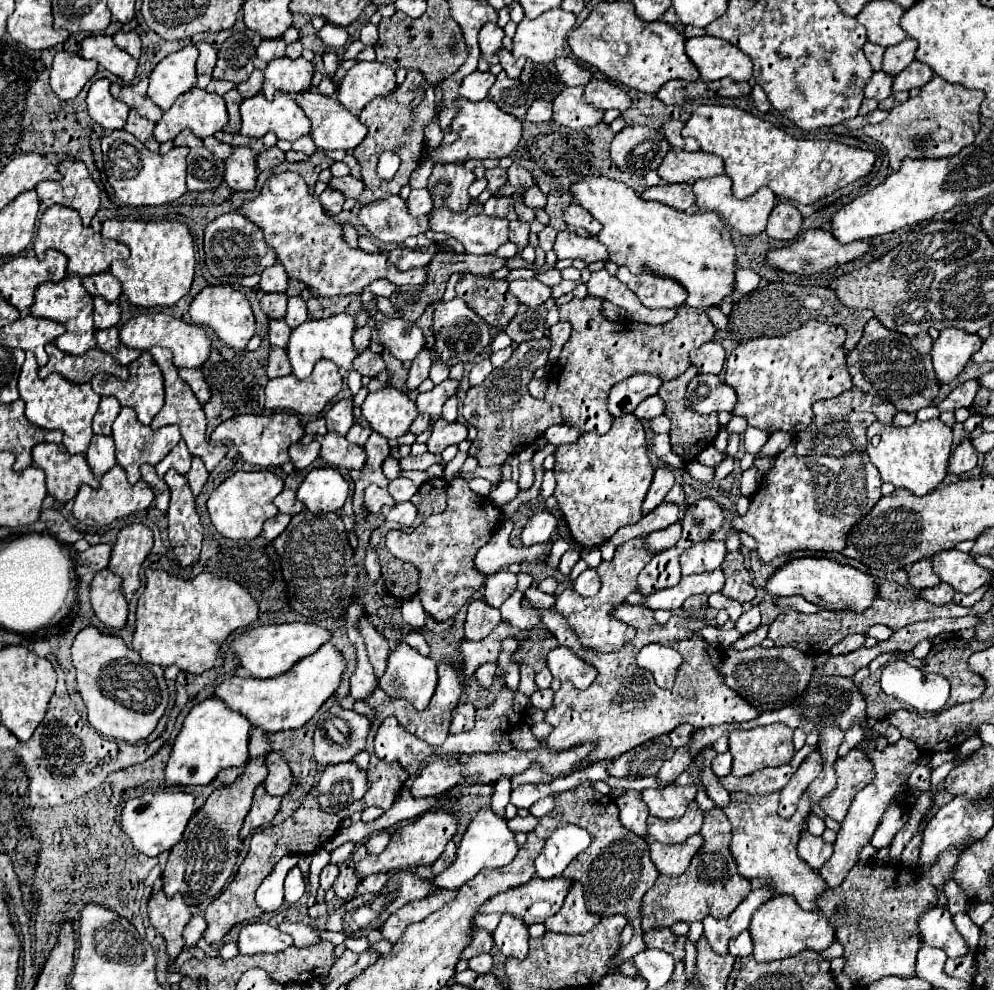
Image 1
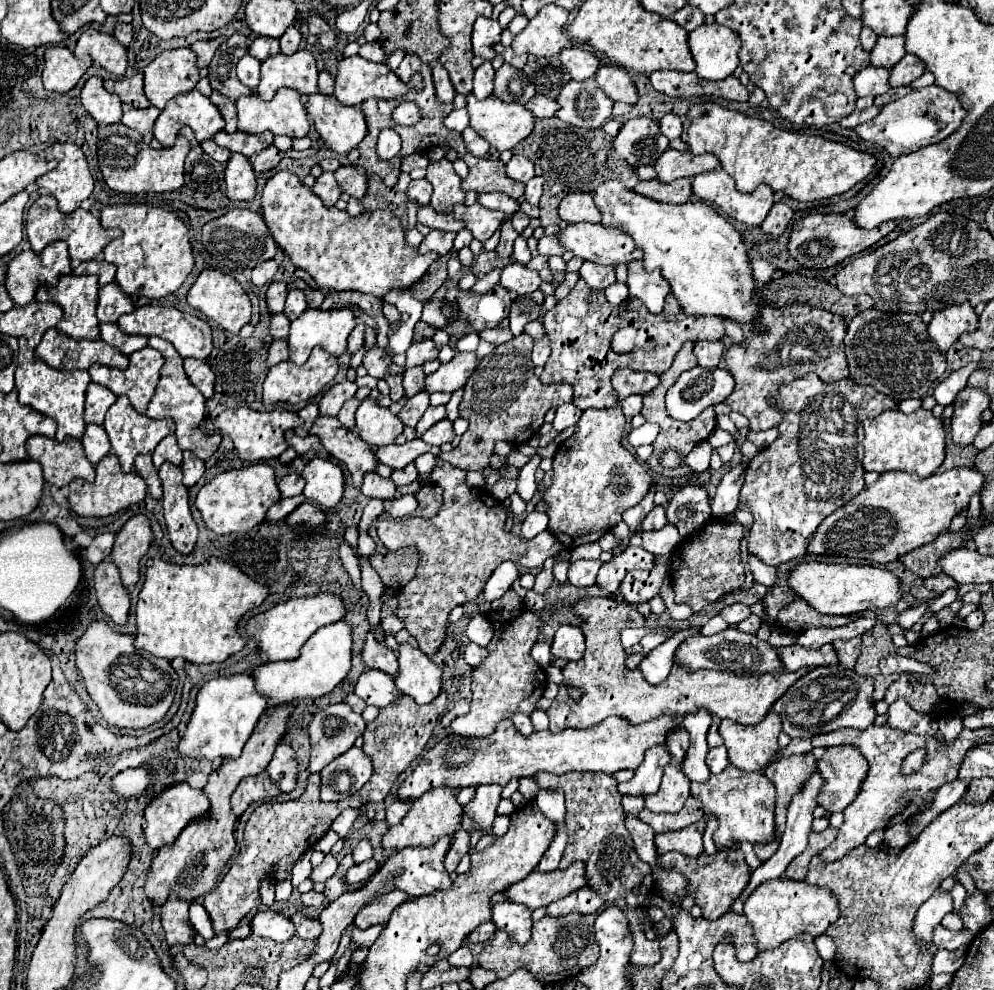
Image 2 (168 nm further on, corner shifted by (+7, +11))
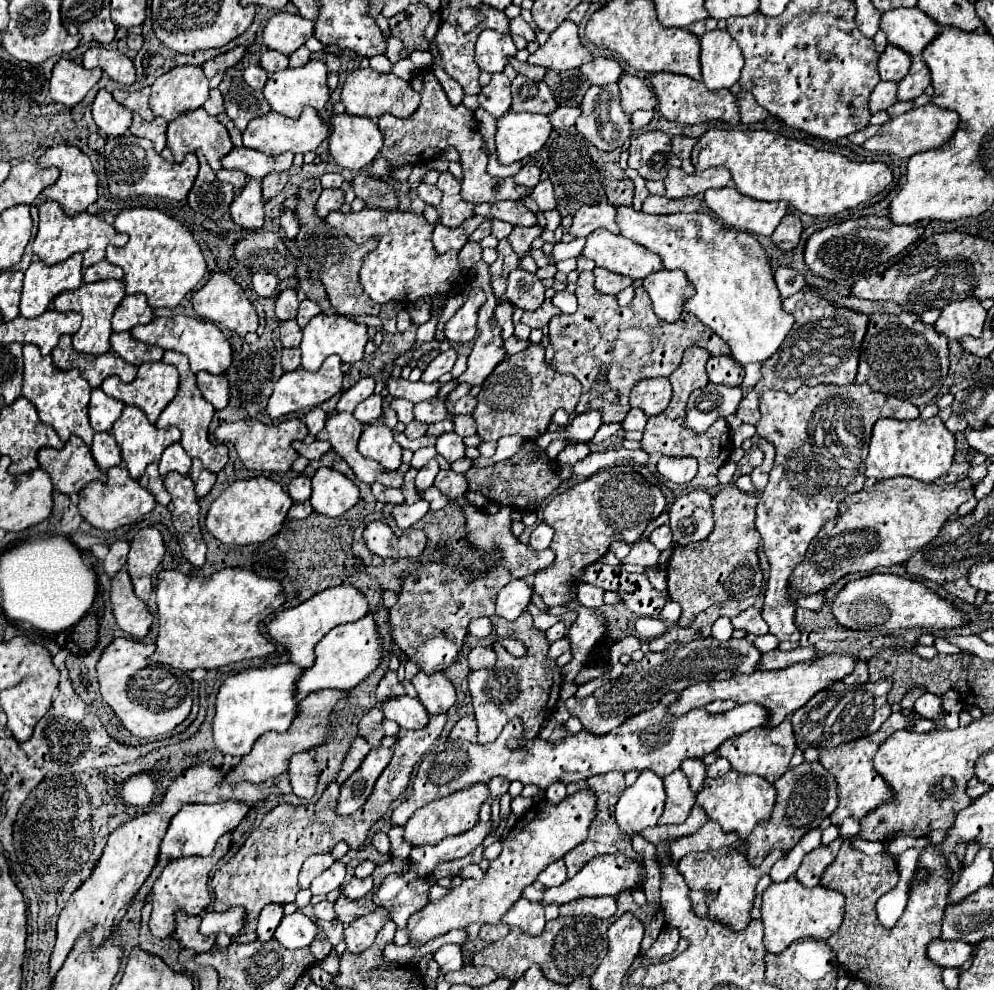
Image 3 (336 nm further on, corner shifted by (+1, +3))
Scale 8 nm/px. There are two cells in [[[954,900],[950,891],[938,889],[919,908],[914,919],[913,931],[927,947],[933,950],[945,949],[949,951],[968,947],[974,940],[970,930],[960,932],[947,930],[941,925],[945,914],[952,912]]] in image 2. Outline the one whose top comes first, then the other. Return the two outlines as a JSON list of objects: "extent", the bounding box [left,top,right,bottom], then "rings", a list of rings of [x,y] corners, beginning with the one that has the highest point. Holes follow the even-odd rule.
[{"extent":[913,889,954,950],"rings":[[[938,889],[919,908],[914,919],[913,931],[927,947],[934,950],[932,942],[934,928],[941,925],[945,914],[952,912],[954,900],[950,891]]]},{"extent":[932,925,974,950],"rings":[[[938,925],[938,927],[933,930],[932,942],[934,950],[957,950],[959,948],[968,947],[972,940],[974,940],[974,935],[967,929],[963,929],[960,932],[954,932],[952,930],[947,930],[942,925]]]}]

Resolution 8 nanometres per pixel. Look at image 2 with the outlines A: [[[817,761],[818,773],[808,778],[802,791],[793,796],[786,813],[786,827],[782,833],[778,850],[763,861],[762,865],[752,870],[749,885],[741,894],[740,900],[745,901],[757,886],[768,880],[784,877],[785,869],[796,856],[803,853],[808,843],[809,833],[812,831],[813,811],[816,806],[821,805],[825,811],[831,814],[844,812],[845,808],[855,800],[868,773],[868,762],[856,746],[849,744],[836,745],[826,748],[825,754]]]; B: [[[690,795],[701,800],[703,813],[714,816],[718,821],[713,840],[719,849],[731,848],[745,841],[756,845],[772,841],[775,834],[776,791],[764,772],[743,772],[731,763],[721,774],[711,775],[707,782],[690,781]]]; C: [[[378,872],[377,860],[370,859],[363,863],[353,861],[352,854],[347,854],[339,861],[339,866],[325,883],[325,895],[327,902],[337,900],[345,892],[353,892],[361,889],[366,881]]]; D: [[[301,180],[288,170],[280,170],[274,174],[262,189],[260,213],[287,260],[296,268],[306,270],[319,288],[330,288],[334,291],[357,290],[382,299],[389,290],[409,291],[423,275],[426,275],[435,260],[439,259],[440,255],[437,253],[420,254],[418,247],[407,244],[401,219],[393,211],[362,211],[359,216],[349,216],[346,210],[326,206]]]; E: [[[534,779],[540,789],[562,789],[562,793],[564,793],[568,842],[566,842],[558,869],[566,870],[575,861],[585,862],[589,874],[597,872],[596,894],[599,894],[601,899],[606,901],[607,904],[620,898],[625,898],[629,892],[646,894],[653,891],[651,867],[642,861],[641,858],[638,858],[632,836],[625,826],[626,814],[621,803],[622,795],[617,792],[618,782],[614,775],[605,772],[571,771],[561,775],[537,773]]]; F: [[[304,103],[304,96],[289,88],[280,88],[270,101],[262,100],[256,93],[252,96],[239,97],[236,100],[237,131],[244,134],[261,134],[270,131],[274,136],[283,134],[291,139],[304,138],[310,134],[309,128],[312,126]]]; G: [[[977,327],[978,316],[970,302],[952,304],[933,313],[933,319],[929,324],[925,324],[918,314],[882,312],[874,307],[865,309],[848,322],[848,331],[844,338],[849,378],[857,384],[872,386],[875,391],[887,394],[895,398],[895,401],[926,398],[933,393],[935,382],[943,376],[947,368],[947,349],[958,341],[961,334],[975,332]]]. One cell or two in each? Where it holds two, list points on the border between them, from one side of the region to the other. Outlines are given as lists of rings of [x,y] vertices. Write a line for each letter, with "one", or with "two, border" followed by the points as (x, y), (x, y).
A: two, border (818, 773), (822, 780), (822, 786), (816, 798), (818, 803)
B: one
C: two, border (355, 862), (346, 871), (344, 879), (353, 884), (365, 881)
D: one
E: one
F: one
G: two, border (928, 324), (927, 333), (932, 342), (945, 353)

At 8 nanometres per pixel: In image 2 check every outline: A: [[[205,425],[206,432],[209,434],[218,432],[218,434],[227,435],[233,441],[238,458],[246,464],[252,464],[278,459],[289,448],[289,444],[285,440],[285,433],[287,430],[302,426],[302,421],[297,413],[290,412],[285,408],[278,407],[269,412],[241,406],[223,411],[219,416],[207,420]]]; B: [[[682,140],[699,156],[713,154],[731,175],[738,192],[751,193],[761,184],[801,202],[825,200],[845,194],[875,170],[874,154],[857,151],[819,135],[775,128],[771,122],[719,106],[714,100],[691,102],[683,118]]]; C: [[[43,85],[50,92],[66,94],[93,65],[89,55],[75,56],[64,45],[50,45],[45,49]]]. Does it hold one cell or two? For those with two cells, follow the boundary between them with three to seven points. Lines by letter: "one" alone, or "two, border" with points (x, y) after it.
A: one
B: one
C: one

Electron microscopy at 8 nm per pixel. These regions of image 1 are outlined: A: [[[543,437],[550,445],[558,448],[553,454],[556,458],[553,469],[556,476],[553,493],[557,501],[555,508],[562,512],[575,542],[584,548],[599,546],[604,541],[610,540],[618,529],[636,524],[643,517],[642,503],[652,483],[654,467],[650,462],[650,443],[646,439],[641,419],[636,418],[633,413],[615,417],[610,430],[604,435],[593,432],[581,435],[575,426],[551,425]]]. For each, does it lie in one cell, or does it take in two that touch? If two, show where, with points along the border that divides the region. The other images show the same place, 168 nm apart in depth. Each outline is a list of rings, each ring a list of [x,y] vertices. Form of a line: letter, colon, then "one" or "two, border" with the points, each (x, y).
A: two, border (581, 435), (573, 442), (557, 447)

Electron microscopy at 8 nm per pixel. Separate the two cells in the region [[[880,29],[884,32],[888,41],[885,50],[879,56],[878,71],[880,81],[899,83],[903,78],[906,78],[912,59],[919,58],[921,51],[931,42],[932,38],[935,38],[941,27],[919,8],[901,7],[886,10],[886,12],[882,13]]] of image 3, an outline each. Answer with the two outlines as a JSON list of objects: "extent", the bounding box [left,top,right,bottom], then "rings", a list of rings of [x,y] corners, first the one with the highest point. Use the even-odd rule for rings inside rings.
[{"extent":[880,7,941,58],"rings":[[[901,7],[882,13],[880,29],[888,44],[906,50],[913,58],[919,58],[921,51],[935,38],[941,27],[919,8]]]},{"extent":[878,43,913,83],"rings":[[[887,43],[878,61],[880,81],[896,83],[902,81],[903,78],[906,78],[907,72],[909,72],[912,59],[913,57],[907,54],[906,50]]]}]

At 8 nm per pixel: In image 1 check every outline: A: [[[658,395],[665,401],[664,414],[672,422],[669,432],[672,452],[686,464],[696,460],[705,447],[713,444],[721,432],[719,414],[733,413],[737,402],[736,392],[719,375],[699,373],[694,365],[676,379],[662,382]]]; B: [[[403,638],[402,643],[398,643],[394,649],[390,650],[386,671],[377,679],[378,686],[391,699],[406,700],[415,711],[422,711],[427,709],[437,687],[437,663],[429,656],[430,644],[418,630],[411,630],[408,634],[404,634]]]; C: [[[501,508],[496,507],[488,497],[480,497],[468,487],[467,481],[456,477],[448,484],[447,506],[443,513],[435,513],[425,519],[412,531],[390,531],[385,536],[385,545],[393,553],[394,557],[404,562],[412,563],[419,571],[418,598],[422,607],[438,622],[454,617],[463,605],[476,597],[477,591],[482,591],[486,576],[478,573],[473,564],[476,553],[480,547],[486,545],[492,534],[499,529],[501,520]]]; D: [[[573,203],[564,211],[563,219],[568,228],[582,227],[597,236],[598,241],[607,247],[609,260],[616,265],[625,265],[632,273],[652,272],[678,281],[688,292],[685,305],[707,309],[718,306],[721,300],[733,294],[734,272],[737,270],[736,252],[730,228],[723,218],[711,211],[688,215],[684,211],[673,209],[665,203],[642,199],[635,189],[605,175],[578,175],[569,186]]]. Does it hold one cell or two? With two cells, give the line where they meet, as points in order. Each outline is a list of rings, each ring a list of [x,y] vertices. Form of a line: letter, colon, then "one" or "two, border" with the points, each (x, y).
A: two, border (698, 372), (686, 385), (684, 403), (694, 411), (718, 414)
B: two, border (403, 642), (409, 644), (417, 652), (428, 656)
C: one
D: two, border (573, 202), (583, 206), (599, 222), (601, 228), (597, 235)

